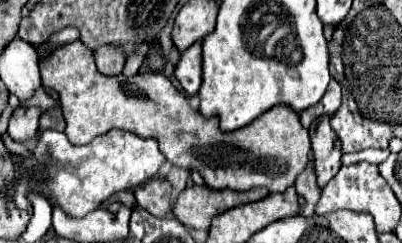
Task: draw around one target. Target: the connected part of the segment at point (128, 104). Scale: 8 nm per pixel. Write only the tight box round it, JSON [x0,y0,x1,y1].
[39,43,311,191]

